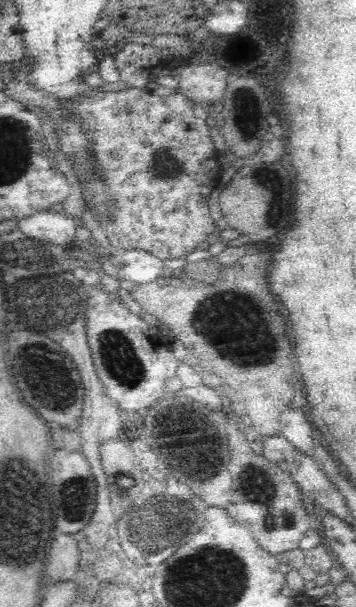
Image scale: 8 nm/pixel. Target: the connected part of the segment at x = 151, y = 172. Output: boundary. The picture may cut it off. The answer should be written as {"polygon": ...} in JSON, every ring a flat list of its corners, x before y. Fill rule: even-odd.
{"polygon":[[129,87,119,91,96,90,87,99,81,97,81,103,73,109,87,120,89,127,92,126,95,149,104,161,101,167,110,171,110,185,119,198,121,213,118,223,105,227,115,249,135,247,161,259,173,260,189,255,199,247,213,245,220,219,214,204,214,187,222,172,217,165,221,151,207,122,195,117,191,108,191,101,181,92,161,97,147,90],[165,113,167,129,161,129,159,125,161,121,165,125]]}

